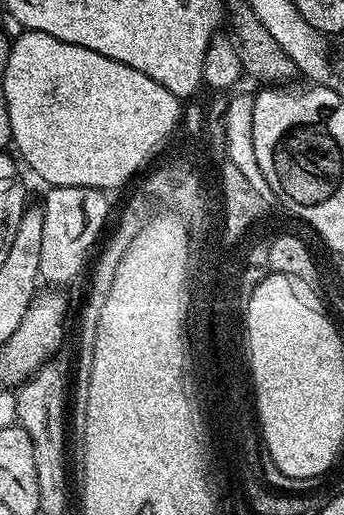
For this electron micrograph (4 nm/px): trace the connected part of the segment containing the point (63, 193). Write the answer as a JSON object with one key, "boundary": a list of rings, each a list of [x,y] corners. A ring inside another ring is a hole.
{"boundary":[[[84,186],[51,187],[46,201],[41,201],[44,216],[44,232],[41,239],[38,274],[47,285],[70,284],[87,267],[86,251],[103,235],[102,227],[110,216],[110,200],[101,188]]]}

